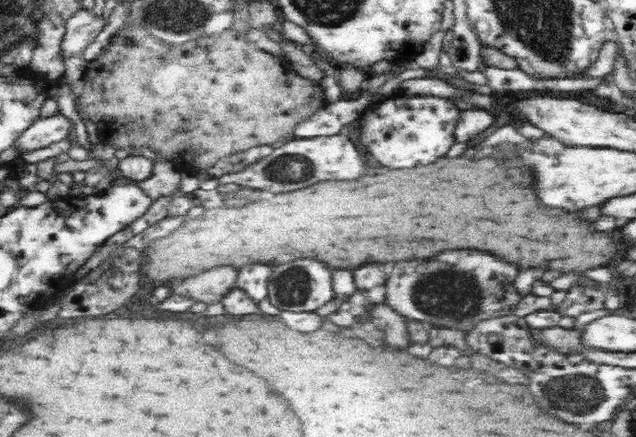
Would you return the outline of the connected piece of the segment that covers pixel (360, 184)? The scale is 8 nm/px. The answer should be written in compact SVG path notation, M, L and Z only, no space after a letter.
M441 157L427 166L417 166L417 170L369 170L365 178L353 182L327 180L301 190L273 194L271 200L265 198L231 208L207 208L201 216L185 220L169 236L157 238L153 244L146 246L142 250L145 262L140 268L153 282L168 285L173 277L185 280L225 264L239 268L251 262L269 262L274 266L271 262L279 265L295 258L313 256L325 258L329 266L361 266L361 262L381 262L381 258L429 258L437 250L441 252L451 246L485 246L485 250L497 250L497 254L503 254L509 260L521 260L527 266L561 268L561 272L601 266L609 258L617 256L619 248L613 238L591 232L587 222L579 222L575 214L567 210L543 206L529 190L529 182L529 174L521 176L513 170L513 166L501 168L491 158Z

